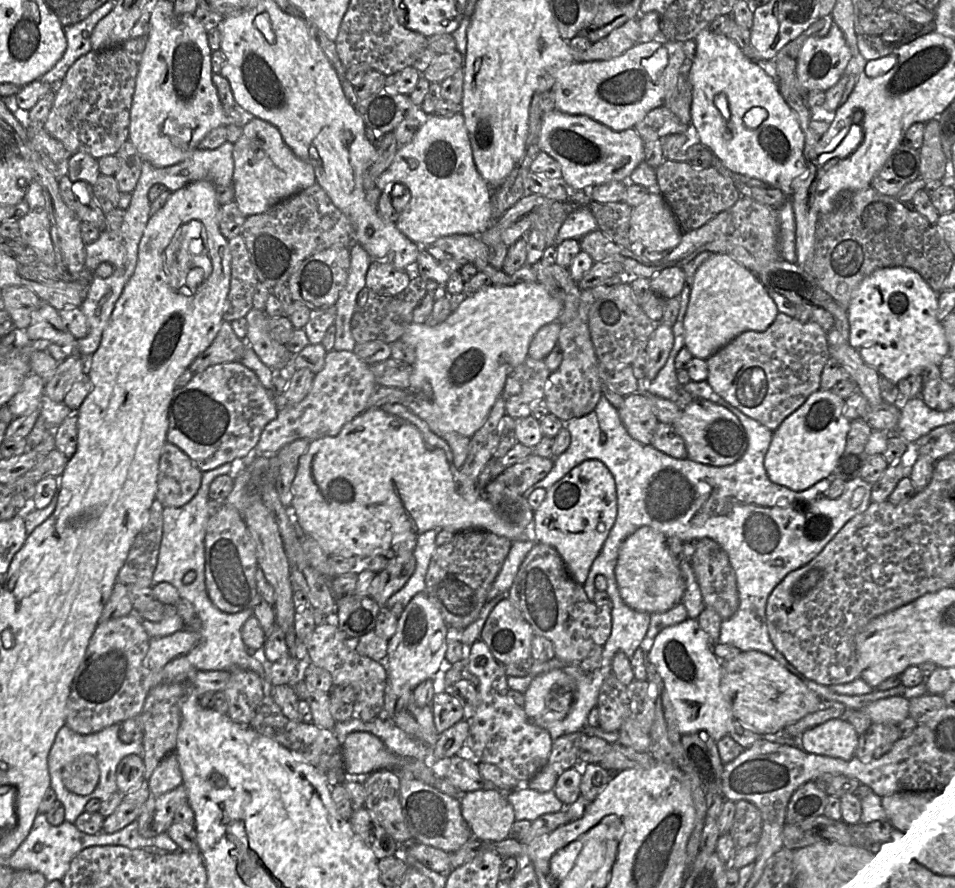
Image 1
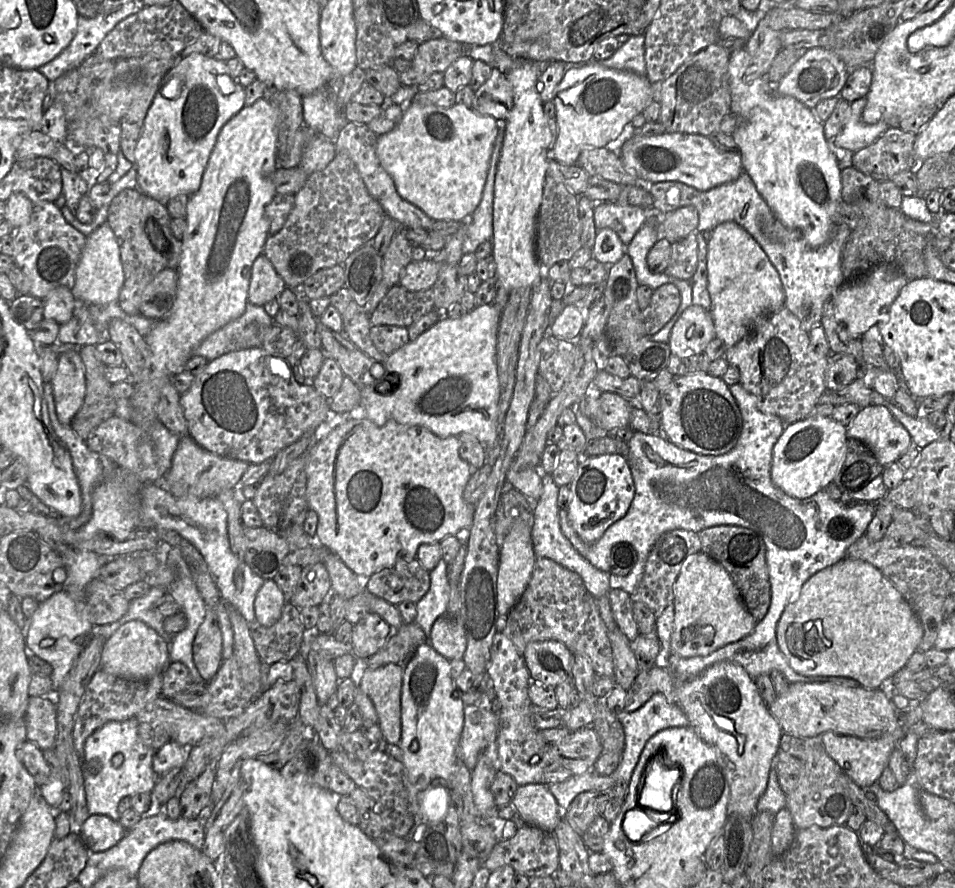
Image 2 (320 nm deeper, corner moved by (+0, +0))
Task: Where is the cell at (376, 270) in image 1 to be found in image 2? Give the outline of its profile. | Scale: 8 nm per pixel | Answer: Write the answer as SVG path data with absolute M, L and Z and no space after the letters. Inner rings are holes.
M433 259L411 261L401 272L399 285L409 291L433 288L439 272L439 264Z

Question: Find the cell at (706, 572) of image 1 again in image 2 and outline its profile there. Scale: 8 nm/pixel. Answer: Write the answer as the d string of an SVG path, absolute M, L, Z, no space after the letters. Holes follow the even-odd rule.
M718 525L699 533L701 551L720 563L730 574L743 603L757 622L766 616L771 603L771 584L766 561L766 546L755 531L736 525Z

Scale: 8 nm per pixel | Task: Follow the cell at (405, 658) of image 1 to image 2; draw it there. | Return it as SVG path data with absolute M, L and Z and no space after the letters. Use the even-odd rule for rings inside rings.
M429 642L421 644L403 667L400 747L403 750L402 763L407 770L411 812L438 822L445 818L452 804L450 790L453 789L459 759L465 704L457 696L450 661Z

